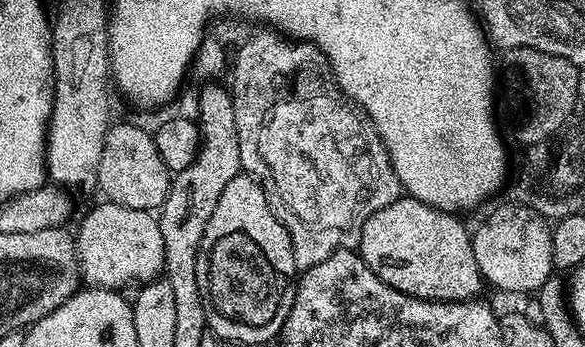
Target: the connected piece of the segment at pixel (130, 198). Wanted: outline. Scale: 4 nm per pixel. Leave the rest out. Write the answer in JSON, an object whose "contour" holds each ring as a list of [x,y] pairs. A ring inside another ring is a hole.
{"contour":[[[114,121],[107,132],[107,140],[103,144],[103,157],[99,159],[97,186],[104,197],[115,204],[123,204],[123,208],[139,208],[150,212],[160,211],[161,205],[169,195],[171,172],[167,164],[163,164],[163,156],[159,156],[159,148],[155,148],[152,133],[133,122]]]}

